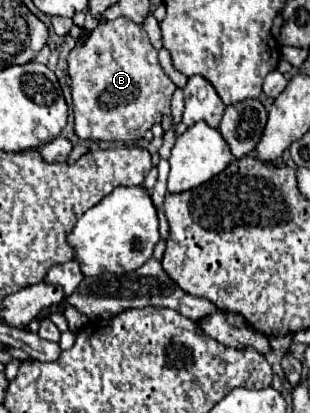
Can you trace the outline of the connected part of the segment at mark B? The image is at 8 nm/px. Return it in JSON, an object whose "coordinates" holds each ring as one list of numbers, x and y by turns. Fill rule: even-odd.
{"coordinates":[[125,17,97,25,89,39,69,53,69,77,73,89,75,133,85,141,117,141,123,145,135,145,155,123,161,123,161,119,171,113,171,95,177,89,173,81,165,77,157,51,149,43,145,29]]}

